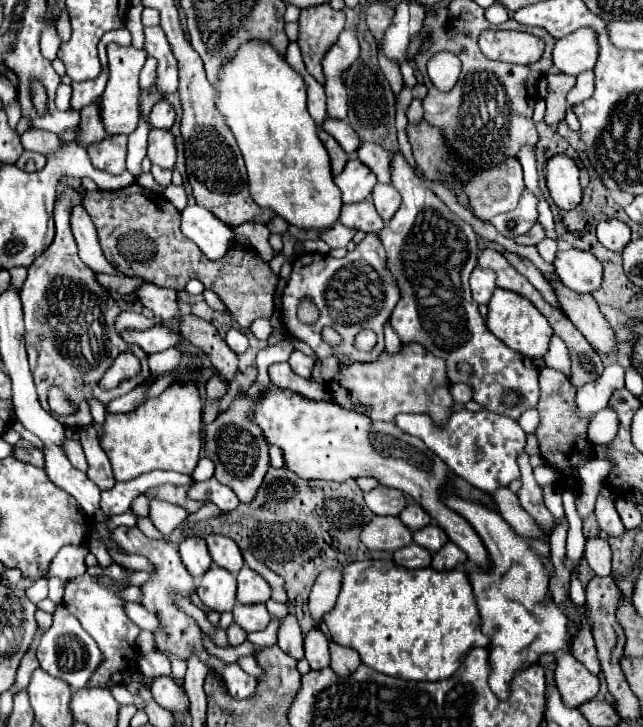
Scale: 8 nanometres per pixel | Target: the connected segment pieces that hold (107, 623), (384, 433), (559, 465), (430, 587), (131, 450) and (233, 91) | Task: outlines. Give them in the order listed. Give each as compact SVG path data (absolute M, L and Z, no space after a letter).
M83 575L83 577L71 579L65 587L63 605L79 619L83 629L97 641L97 645L105 657L103 665L95 671L95 675L89 681L91 687L107 687L109 689L113 685L125 685L131 693L137 693L139 677L137 677L137 669L131 667L131 649L135 649L135 639L141 629L131 623L131 619L123 611L125 601L115 595L115 589L129 586L127 583L119 583L115 587L101 587L95 581L95 577Z
M269 385L251 407L251 423L261 427L269 445L277 445L283 453L285 467L301 479L347 481L357 477L373 477L385 487L395 487L421 505L437 525L461 547L471 563L487 567L487 551L473 527L439 499L439 489L447 483L449 467L427 445L395 427L395 423L371 421L367 415L345 411L327 401L313 401L295 391Z
M545 367L539 373L539 387L541 387L541 397L537 403L537 411L539 411L541 421L539 421L539 427L535 429L535 437L539 439L541 457L553 471L559 473L561 487L565 491L577 493L581 487L579 467L593 459L593 445L587 437L587 427L591 419L579 419L579 413L575 411L577 409L575 387L557 369Z
M355 561L355 563L347 565L343 569L343 587L341 587L341 593L337 597L335 607L329 613L325 613L323 621L325 621L327 629L329 629L331 641L355 649L359 653L359 657L361 657L361 663L365 663L367 667L371 667L371 669L375 669L379 673L395 675L395 677L407 679L407 681L441 681L441 679L447 679L447 677L451 677L459 669L459 665L463 663L463 659L469 653L469 649L473 649L473 647L487 647L489 645L489 639L481 631L481 615L479 615L479 609L477 609L473 587L471 587L471 583L467 579L467 573L463 569L435 571L431 567L425 567L425 569L411 571L411 569L403 569L403 567L395 565L393 561L361 561L361 563Z
M181 379L181 381L173 381L167 387L165 397L149 399L141 407L137 407L137 411L133 413L115 413L115 415L107 413L99 443L111 461L115 479L131 481L153 469L171 469L177 473L191 475L199 461L199 453L201 453L201 411L203 411L203 403L199 397L199 383L195 379L187 379L187 381Z
M249 41L239 47L233 61L229 61L217 81L217 109L227 119L237 145L243 153L247 175L249 175L249 193L253 201L261 207L273 209L289 225L299 229L329 229L339 219L341 213L341 195L339 187L333 181L329 153L317 137L317 125L311 119L305 105L305 83L299 73L295 73L287 61L267 43Z

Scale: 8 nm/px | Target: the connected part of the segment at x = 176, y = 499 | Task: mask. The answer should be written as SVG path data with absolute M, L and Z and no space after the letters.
M161 485L161 487L157 487L157 489L149 489L145 495L149 497L149 501L151 501L151 499L163 499L163 501L169 501L169 503L181 505L181 507L185 507L187 511L195 513L199 507L206 503L187 499L187 497L185 497L185 493L187 493L190 486L191 485Z

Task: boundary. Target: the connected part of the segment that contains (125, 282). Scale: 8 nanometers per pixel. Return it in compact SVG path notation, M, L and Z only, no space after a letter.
M97 273L95 275L95 281L105 289L105 291L115 291L115 293L131 293L137 285L141 285L143 281L139 277L117 277L117 275L103 275L103 273Z

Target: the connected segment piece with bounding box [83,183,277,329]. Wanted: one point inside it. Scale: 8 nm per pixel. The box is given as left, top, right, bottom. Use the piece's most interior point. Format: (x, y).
(139, 233)

